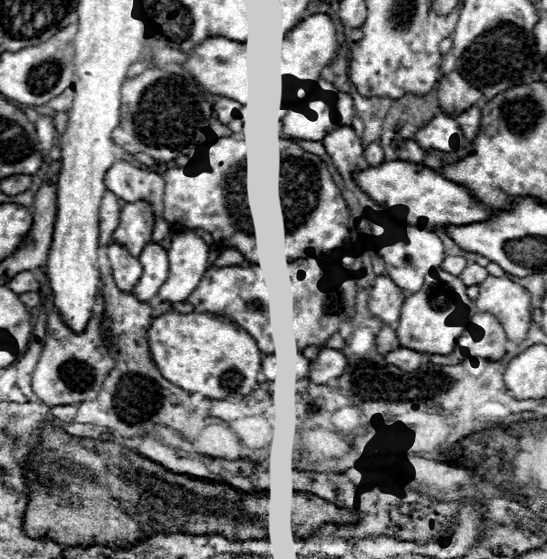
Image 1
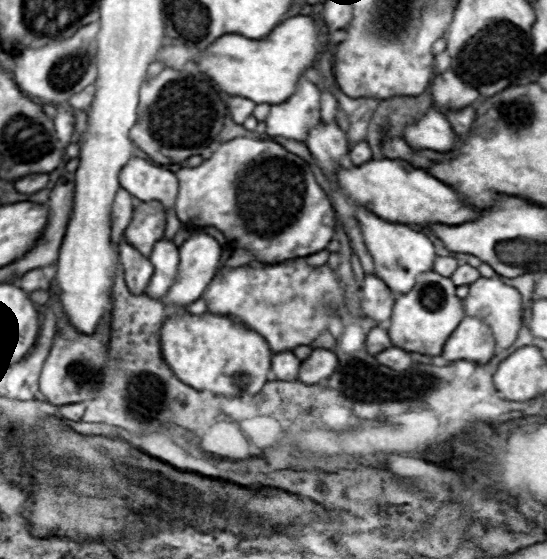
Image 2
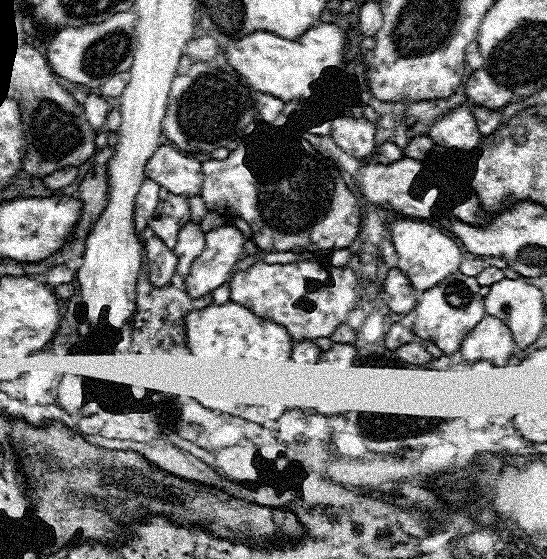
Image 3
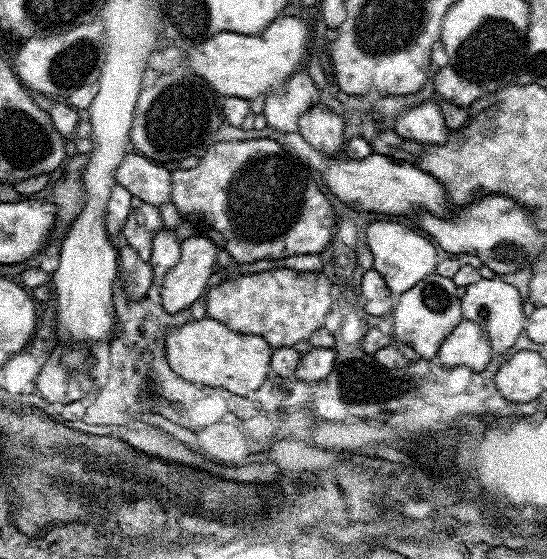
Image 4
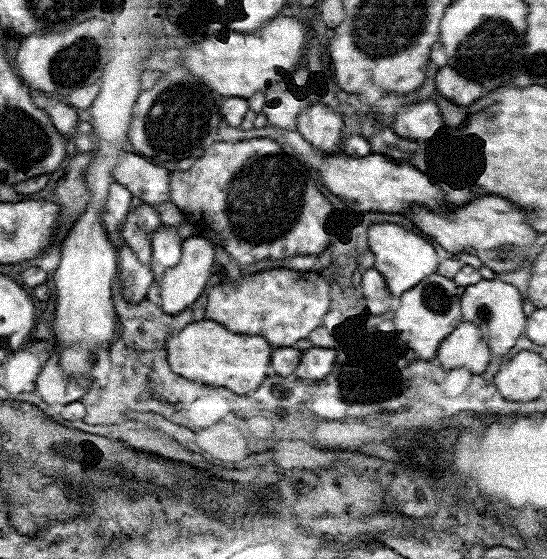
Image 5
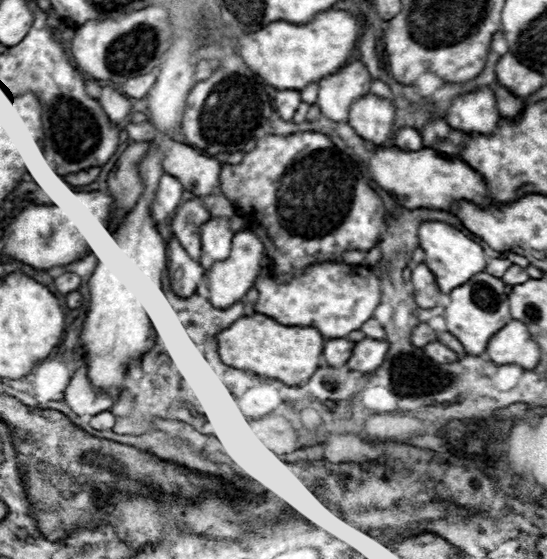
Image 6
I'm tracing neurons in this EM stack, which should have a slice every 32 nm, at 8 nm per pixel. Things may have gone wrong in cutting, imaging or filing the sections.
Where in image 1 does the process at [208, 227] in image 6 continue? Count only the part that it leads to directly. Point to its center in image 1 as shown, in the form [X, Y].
[154, 260]

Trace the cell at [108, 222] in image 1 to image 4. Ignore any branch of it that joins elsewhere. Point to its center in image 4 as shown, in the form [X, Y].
[118, 208]

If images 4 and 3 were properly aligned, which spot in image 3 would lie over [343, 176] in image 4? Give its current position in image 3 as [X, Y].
[372, 177]

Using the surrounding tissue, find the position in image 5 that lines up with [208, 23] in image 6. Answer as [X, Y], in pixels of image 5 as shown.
[150, 35]

